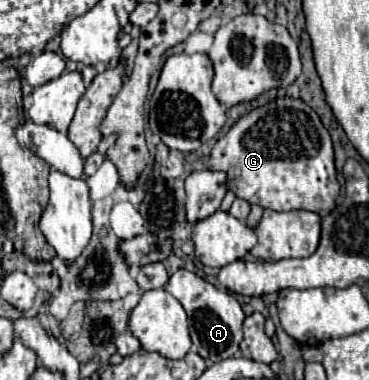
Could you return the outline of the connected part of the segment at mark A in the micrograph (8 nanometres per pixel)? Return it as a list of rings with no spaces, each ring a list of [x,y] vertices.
[[[184,269],[176,271],[164,289],[184,307],[184,311],[188,315],[194,353],[198,353],[208,363],[218,363],[240,351],[240,341],[244,339],[242,323],[244,323],[246,315],[232,293],[220,291],[214,285],[200,279],[198,275],[184,271]]]

